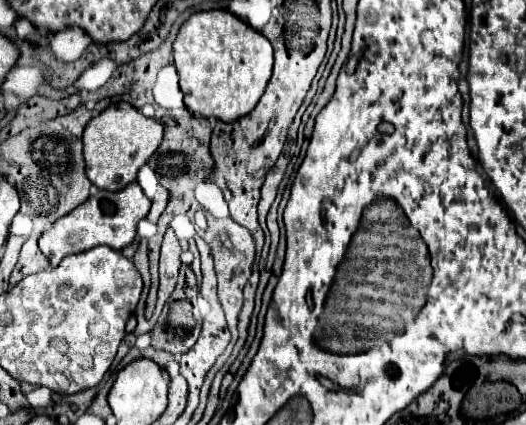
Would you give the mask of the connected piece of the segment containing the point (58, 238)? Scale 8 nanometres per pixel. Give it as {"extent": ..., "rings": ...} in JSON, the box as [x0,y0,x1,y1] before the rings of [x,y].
{"extent":[39,181,151,267],"rings":[[[135,181],[119,193],[97,191],[85,203],[75,207],[71,213],[57,219],[55,225],[41,235],[39,249],[49,259],[51,267],[57,267],[57,263],[61,263],[63,257],[87,251],[95,245],[107,245],[115,251],[121,251],[123,247],[131,245],[131,241],[137,235],[137,223],[143,217],[147,217],[149,209],[151,209],[151,201],[145,197],[139,183]]]}

